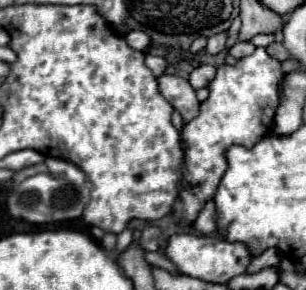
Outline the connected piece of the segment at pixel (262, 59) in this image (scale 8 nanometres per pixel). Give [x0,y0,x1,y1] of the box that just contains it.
[173,48,285,222]

